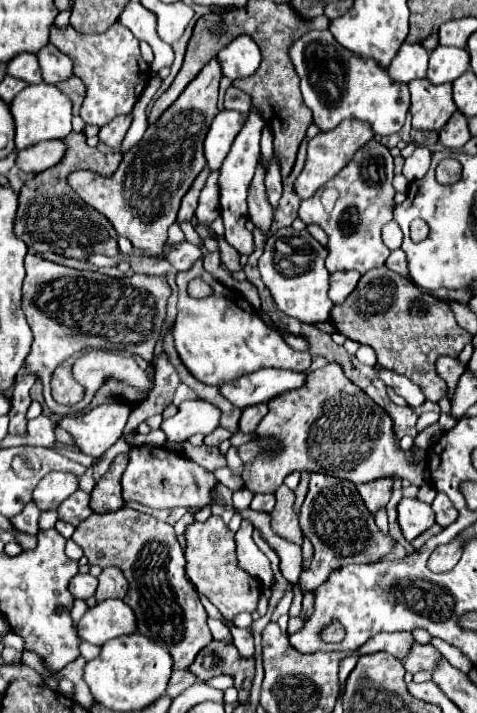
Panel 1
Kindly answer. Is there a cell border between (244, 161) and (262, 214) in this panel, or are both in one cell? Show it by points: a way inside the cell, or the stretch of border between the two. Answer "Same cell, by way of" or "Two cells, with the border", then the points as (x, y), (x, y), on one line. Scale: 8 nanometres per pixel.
Two cells, with the border (248, 219), (248, 190), (251, 181), (255, 176), (258, 167), (258, 162), (261, 161)

